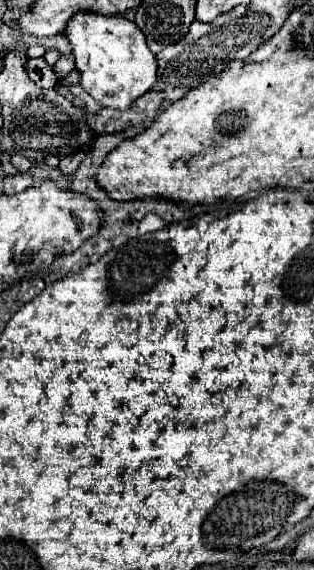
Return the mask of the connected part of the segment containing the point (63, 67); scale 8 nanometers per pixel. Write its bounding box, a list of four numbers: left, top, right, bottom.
[53,53,74,81]

